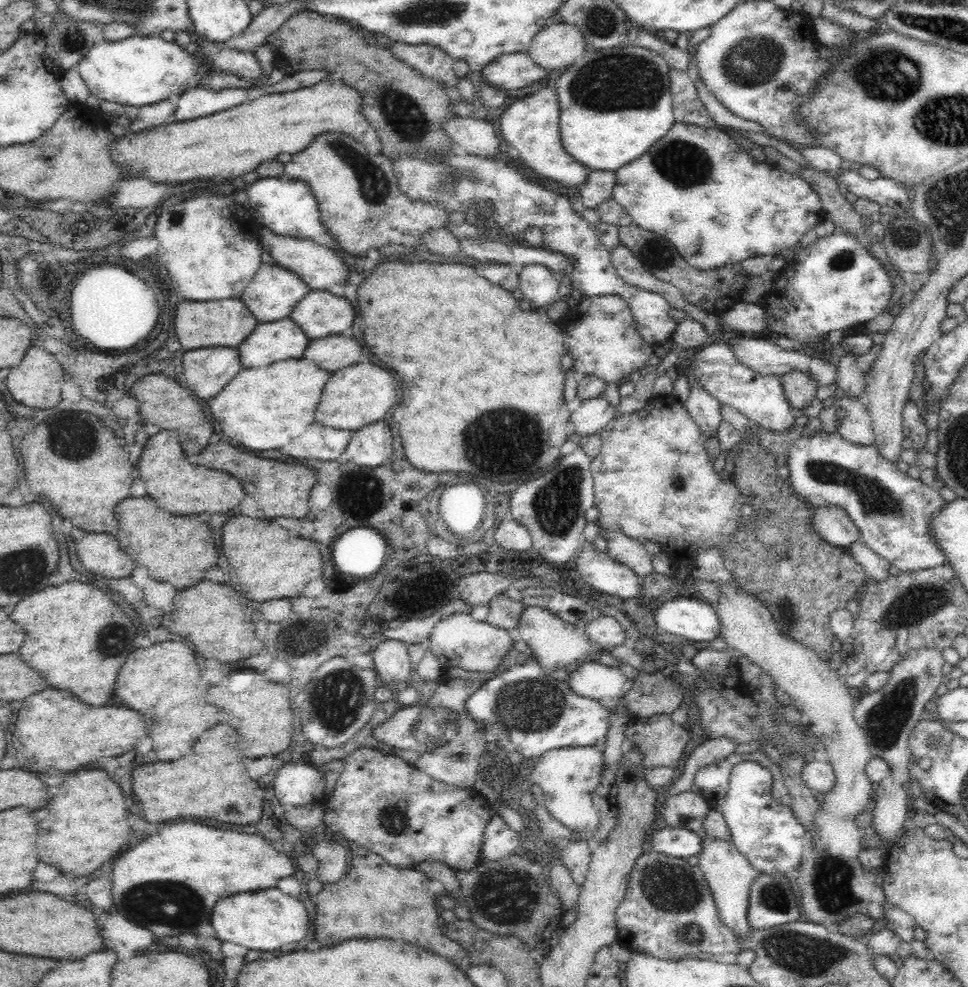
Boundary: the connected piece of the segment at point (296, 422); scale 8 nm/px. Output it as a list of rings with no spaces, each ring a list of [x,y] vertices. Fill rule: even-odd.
[[[306,358],[280,360],[268,368],[242,368],[236,378],[214,398],[205,400],[210,412],[236,444],[250,450],[282,448],[292,438],[300,436],[314,422],[316,404],[320,402],[328,372],[322,372]]]

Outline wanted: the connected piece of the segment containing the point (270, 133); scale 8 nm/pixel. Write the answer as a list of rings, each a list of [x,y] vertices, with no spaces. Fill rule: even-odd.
[[[326,78],[312,86],[297,90],[268,93],[256,100],[248,100],[234,108],[215,112],[186,122],[170,122],[154,128],[144,128],[140,132],[128,131],[126,135],[114,136],[110,155],[116,163],[132,166],[132,172],[140,172],[156,183],[178,180],[187,182],[193,178],[238,178],[246,172],[256,171],[258,165],[266,160],[275,160],[278,154],[296,154],[302,152],[316,136],[324,132],[339,132],[359,142],[368,152],[382,154],[382,143],[377,130],[368,124],[363,112],[364,100],[356,89],[346,85],[342,79]]]

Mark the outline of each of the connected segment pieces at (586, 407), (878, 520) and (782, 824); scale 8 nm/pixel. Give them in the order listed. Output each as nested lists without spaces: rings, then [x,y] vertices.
[[[601,393],[580,402],[578,409],[571,412],[570,429],[578,436],[599,433],[615,417],[615,409]]]
[[[796,424],[782,434],[765,429],[762,434],[757,430],[752,431],[758,433],[761,447],[769,454],[775,457],[783,453],[788,455],[787,465],[791,471],[788,480],[797,495],[806,499],[812,509],[840,506],[859,529],[860,540],[874,553],[888,560],[888,563],[895,564],[901,571],[934,568],[946,563],[944,551],[936,543],[934,533],[929,530],[933,517],[946,507],[946,501],[931,483],[925,483],[921,479],[914,480],[907,473],[900,472],[897,463],[882,459],[873,445],[856,445],[844,440],[837,432],[828,433],[823,429],[814,436],[804,436],[801,434],[803,428]]]
[[[744,759],[732,767],[729,789],[724,798],[714,804],[728,825],[731,842],[760,873],[785,874],[800,864],[806,848],[808,832],[794,816],[791,806],[783,805],[771,795],[773,776],[762,763]]]

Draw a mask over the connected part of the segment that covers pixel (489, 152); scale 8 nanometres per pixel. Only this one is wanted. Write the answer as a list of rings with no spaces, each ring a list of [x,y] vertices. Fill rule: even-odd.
[[[474,116],[450,118],[442,127],[456,144],[458,151],[480,158],[497,158],[500,155],[500,138],[494,131],[491,120],[484,121]]]

